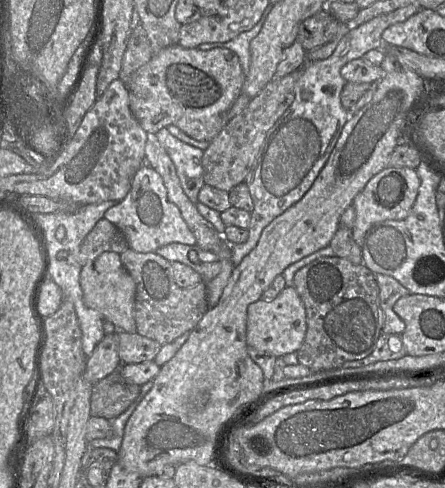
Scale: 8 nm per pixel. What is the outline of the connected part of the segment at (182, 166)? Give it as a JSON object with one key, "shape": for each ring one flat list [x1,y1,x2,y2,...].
{"shape":[[166,128,155,135,176,168,183,192,192,203,198,203,198,194,205,185,202,167,204,151,180,141]]}

